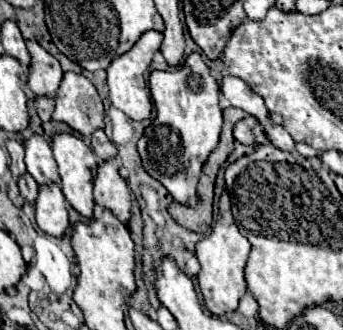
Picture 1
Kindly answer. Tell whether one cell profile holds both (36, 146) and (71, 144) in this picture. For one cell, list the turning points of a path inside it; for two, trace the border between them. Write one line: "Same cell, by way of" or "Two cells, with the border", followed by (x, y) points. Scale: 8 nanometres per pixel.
Two cells, with the border (50, 142), (53, 155), (55, 156), (56, 164), (59, 168), (59, 175), (61, 180), (60, 185)

